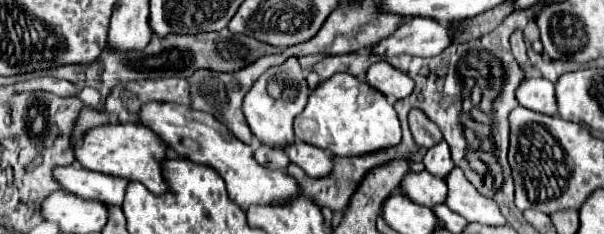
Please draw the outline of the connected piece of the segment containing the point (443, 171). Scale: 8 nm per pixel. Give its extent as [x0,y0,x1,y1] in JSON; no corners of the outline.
[424,140,454,178]

